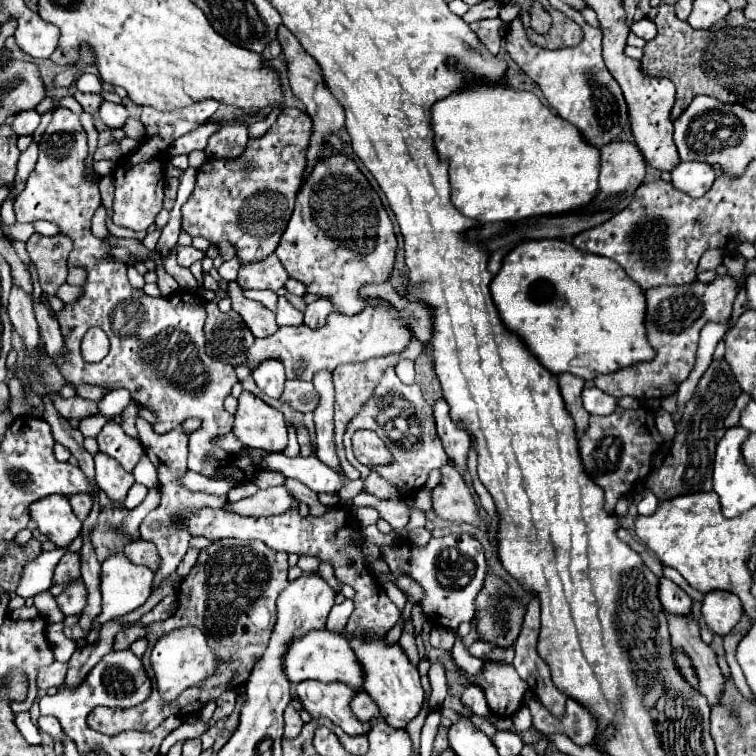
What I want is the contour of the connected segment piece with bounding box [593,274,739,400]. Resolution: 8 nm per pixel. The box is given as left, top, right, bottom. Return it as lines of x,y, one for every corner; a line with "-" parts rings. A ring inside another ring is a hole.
723,274
709,282
693,282
685,286
657,286
647,290
647,320
645,328
651,346
657,350
653,362
621,368
609,376
597,376
593,382
599,390
613,398
633,396
639,400
665,398
675,394
679,384
689,376
695,364
695,352
699,342
699,332
707,322
727,322
733,312
733,302
739,294
739,280
731,274

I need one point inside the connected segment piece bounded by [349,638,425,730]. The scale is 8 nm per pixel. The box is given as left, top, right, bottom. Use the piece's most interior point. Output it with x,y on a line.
391,680

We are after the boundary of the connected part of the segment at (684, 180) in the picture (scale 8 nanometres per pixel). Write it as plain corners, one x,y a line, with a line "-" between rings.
681,162
673,172
673,186
693,198
703,196
715,182
713,166
705,162

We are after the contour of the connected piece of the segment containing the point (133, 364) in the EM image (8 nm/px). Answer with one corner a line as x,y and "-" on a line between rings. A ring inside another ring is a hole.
56,108
47,132
39,142
37,166
31,172
25,190
15,200
17,222
53,222
61,234
67,234
73,240
69,266
83,266
87,270
83,294
57,312
65,338
65,352
55,358
53,364
73,386
97,384
105,386
107,392
127,388
141,408
151,410
157,416
153,430
159,434
173,430
187,418
201,418
203,426
189,436
189,470
215,478
229,466
229,454
223,448
213,446
211,440
233,430
233,416
223,408
223,400
237,384
235,370
229,364
213,360
205,352
203,324
207,312
201,296
191,292
177,292
165,300
147,296
143,290
129,284
127,266
113,260
113,244
93,236
91,218
101,206
101,196
97,180
91,180
85,170
87,154
87,136
79,116
68,108
-
93,326
101,328
111,340
111,350
99,364
89,364
81,356
81,340

